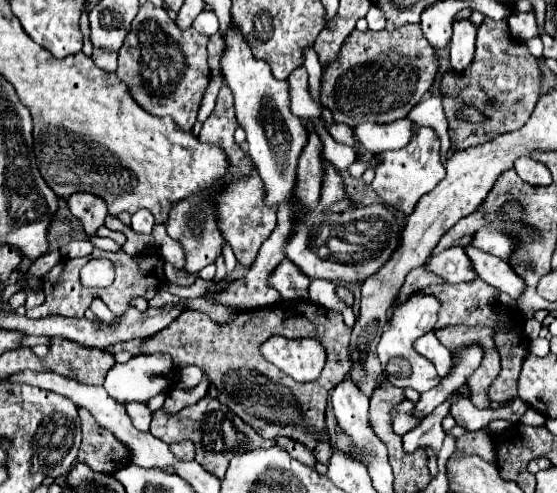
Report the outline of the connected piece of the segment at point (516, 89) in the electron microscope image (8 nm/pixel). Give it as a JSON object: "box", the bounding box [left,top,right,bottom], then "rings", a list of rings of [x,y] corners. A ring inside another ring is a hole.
{"box":[441,17,541,149],"rings":[[[485,17],[477,31],[477,47],[473,63],[462,74],[445,72],[441,81],[443,109],[446,118],[449,119],[449,135],[451,141],[457,143],[457,149],[477,146],[483,141],[491,141],[499,135],[523,127],[537,103],[539,81],[541,81],[541,71],[537,69],[537,59],[529,55],[523,41],[511,37],[507,21],[493,21]],[[462,103],[475,105],[475,109],[484,107],[483,113],[487,119],[469,125],[467,119],[457,115],[457,108]]]}

